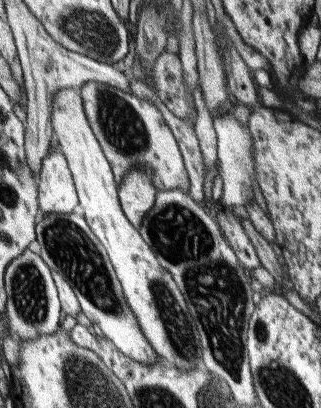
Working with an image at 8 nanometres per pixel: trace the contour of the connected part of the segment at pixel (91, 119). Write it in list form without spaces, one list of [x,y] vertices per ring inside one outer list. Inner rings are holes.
[[[96,80],[84,82],[78,92],[86,120],[112,168],[116,184],[120,184],[128,172],[142,170],[152,178],[156,192],[182,190],[182,194],[190,194],[190,178],[182,154],[178,150],[174,134],[170,132],[170,126],[154,104]]]

